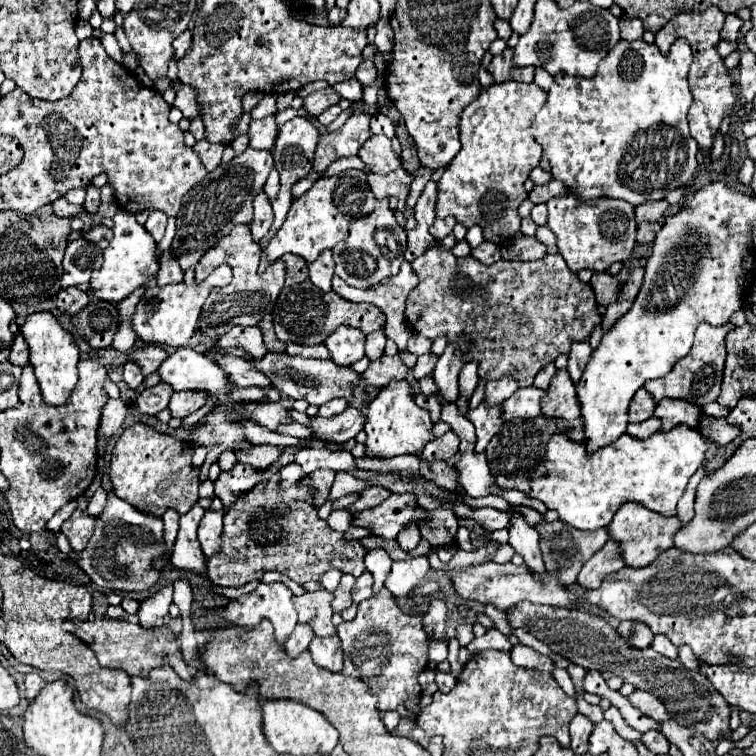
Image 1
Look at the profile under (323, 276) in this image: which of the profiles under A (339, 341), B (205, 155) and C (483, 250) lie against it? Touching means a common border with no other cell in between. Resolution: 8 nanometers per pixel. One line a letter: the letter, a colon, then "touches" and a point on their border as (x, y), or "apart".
A: apart
B: apart
C: apart

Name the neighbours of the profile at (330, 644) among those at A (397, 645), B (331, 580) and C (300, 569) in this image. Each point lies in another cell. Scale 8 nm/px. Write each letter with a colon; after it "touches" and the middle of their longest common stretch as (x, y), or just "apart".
A: touches (342, 652)
B: apart
C: apart

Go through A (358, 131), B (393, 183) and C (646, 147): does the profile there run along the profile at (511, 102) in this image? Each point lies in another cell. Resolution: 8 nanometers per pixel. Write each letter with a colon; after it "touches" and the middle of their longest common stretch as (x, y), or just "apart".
A: apart
B: apart
C: touches (537, 142)

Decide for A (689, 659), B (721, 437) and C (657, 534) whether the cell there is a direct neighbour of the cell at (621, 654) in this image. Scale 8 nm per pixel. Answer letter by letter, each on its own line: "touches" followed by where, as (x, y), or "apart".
A: touches (689, 668)
B: apart
C: apart

